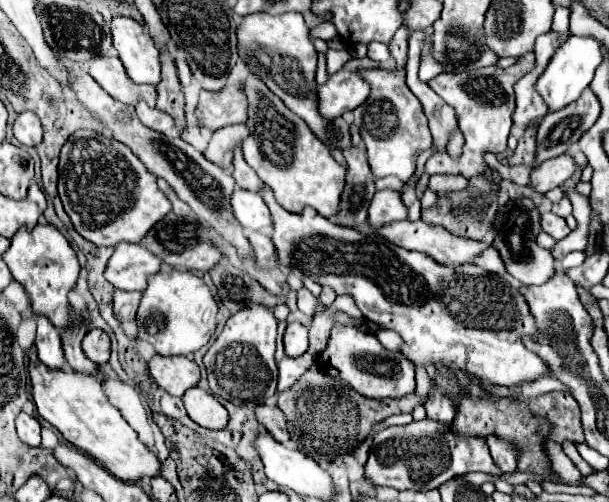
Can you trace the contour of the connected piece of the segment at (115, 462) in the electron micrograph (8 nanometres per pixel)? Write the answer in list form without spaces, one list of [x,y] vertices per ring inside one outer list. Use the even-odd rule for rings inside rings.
[[[34,347],[28,351],[28,357],[30,357],[28,371],[32,381],[32,397],[38,407],[38,413],[52,427],[56,427],[68,443],[72,443],[76,449],[90,455],[92,459],[102,461],[104,469],[108,469],[122,481],[136,483],[144,475],[154,477],[160,473],[160,461],[138,439],[138,433],[126,423],[120,411],[108,401],[102,383],[96,377],[54,371],[38,359]]]

